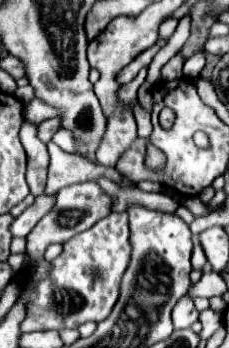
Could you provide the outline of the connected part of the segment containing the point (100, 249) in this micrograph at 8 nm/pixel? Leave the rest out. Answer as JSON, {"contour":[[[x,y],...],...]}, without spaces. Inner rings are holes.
{"contour":[[[109,214],[107,218],[99,220],[93,228],[85,230],[79,236],[73,236],[69,242],[63,244],[63,252],[53,260],[53,272],[49,276],[49,282],[41,282],[35,292],[29,294],[29,304],[27,304],[27,318],[21,324],[21,332],[33,332],[33,330],[61,330],[67,326],[77,326],[69,324],[69,320],[105,320],[115,302],[119,300],[119,284],[123,278],[123,272],[127,270],[131,260],[131,242],[129,242],[129,224],[127,224],[127,214]],[[99,270],[99,278],[95,278],[91,272]]]}

